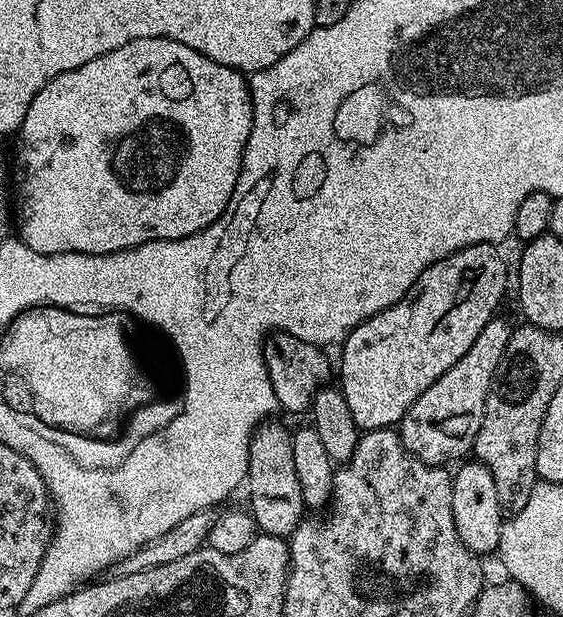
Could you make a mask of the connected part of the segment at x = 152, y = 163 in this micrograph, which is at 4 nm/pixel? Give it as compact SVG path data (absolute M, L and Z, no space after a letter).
M164 37L133 39L129 43L125 43L125 47L117 47L97 59L89 59L89 63L85 63L73 71L65 71L54 77L49 83L45 83L45 87L41 91L37 91L37 95L33 95L33 103L29 103L29 111L25 111L25 119L17 130L17 138L19 137L19 213L17 209L19 230L17 230L17 236L20 241L24 241L26 245L33 247L33 251L41 251L45 255L55 255L57 253L116 253L122 249L132 249L138 245L144 245L150 241L176 241L199 233L205 227L209 227L209 223L213 223L225 211L225 207L233 195L233 187L237 187L245 143L249 139L249 131L252 127L253 107L251 106L251 90L248 78L238 69L225 67L221 63L193 51L193 47L185 47L185 43L177 43L173 39L165 39Z

